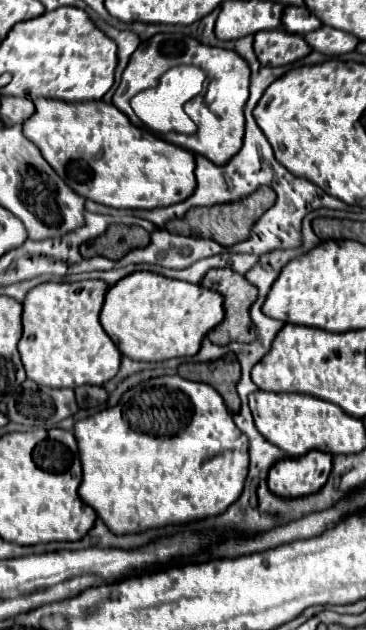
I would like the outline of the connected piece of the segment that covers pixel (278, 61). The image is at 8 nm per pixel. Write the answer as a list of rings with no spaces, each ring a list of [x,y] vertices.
[[[285,30],[255,34],[255,54],[263,66],[285,66],[305,58],[309,52],[311,46],[299,34],[287,34]]]

